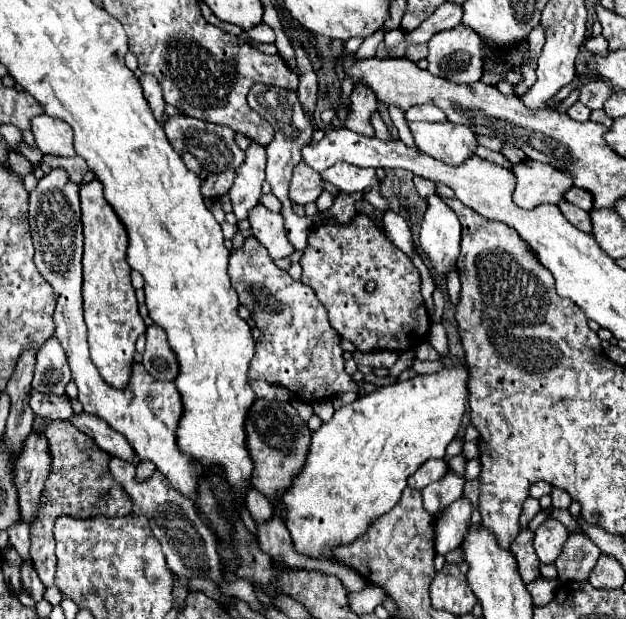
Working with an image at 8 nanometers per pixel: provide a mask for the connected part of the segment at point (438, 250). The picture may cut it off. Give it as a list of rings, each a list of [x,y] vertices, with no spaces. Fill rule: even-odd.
[[[431,195],[421,221],[419,243],[437,277],[445,277],[445,273],[455,267],[459,255],[459,235],[461,225],[455,211],[439,195]]]

